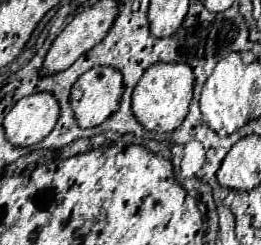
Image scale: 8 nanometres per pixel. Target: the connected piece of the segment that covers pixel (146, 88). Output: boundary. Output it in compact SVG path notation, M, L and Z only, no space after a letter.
M155 63L145 69L139 83L133 87L131 111L137 121L153 133L169 133L185 119L193 91L193 71L187 63Z

